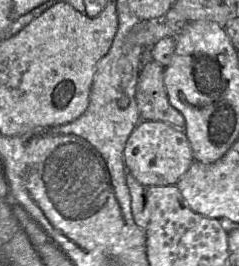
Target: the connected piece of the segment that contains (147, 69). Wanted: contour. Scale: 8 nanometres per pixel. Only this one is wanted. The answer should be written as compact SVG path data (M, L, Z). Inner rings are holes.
M147 59L143 63L136 85L136 102L141 120L161 121L185 129L185 119L168 99L162 65Z

